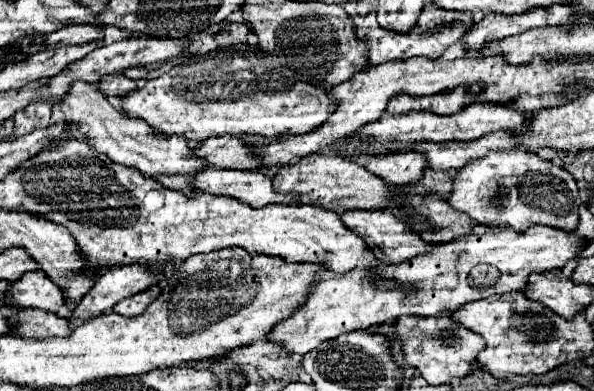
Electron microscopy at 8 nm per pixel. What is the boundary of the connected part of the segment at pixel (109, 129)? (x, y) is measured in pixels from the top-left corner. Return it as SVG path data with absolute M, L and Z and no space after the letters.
M72 83L72 87L68 89L68 95L64 95L64 99L58 103L58 107L66 115L66 121L76 125L76 129L72 129L76 139L92 143L92 147L96 151L108 155L114 163L138 169L142 175L148 175L148 177L156 177L160 173L194 175L196 171L208 167L204 163L204 159L198 159L192 153L192 149L188 147L188 141L184 137L160 135L148 123L126 117L122 111L114 109L108 103L108 99L92 83Z

